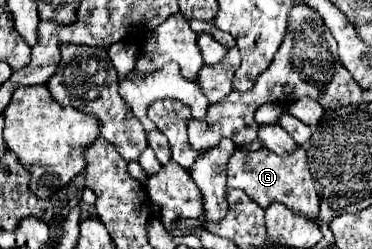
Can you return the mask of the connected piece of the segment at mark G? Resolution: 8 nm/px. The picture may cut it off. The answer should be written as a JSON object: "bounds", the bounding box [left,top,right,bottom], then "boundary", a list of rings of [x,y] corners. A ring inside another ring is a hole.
{"bounds":[228,146,320,222],"boundary":[[[302,146],[294,148],[294,152],[286,154],[274,154],[268,148],[260,148],[256,152],[248,148],[236,148],[232,160],[228,160],[228,186],[244,190],[252,200],[256,200],[262,208],[268,208],[270,202],[282,202],[290,210],[306,214],[312,222],[318,222],[318,208],[320,200],[314,190],[314,180],[308,170],[306,162],[306,150]]]}

